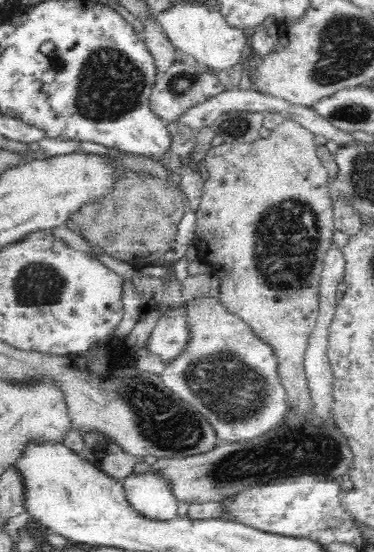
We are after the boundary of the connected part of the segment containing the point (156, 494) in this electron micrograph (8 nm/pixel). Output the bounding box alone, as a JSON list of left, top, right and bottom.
[122,473,177,521]

